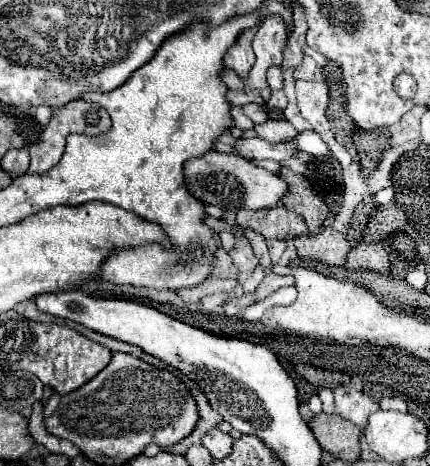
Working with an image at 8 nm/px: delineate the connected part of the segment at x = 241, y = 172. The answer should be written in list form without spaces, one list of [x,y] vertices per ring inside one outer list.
[[[210,151],[204,157],[186,161],[184,169],[186,169],[186,179],[188,179],[188,189],[196,197],[200,197],[204,203],[210,203],[210,205],[252,209],[252,211],[272,209],[280,203],[280,199],[288,191],[288,185],[280,179],[280,175],[270,173],[262,167],[256,167],[252,161],[238,157],[238,155]]]

